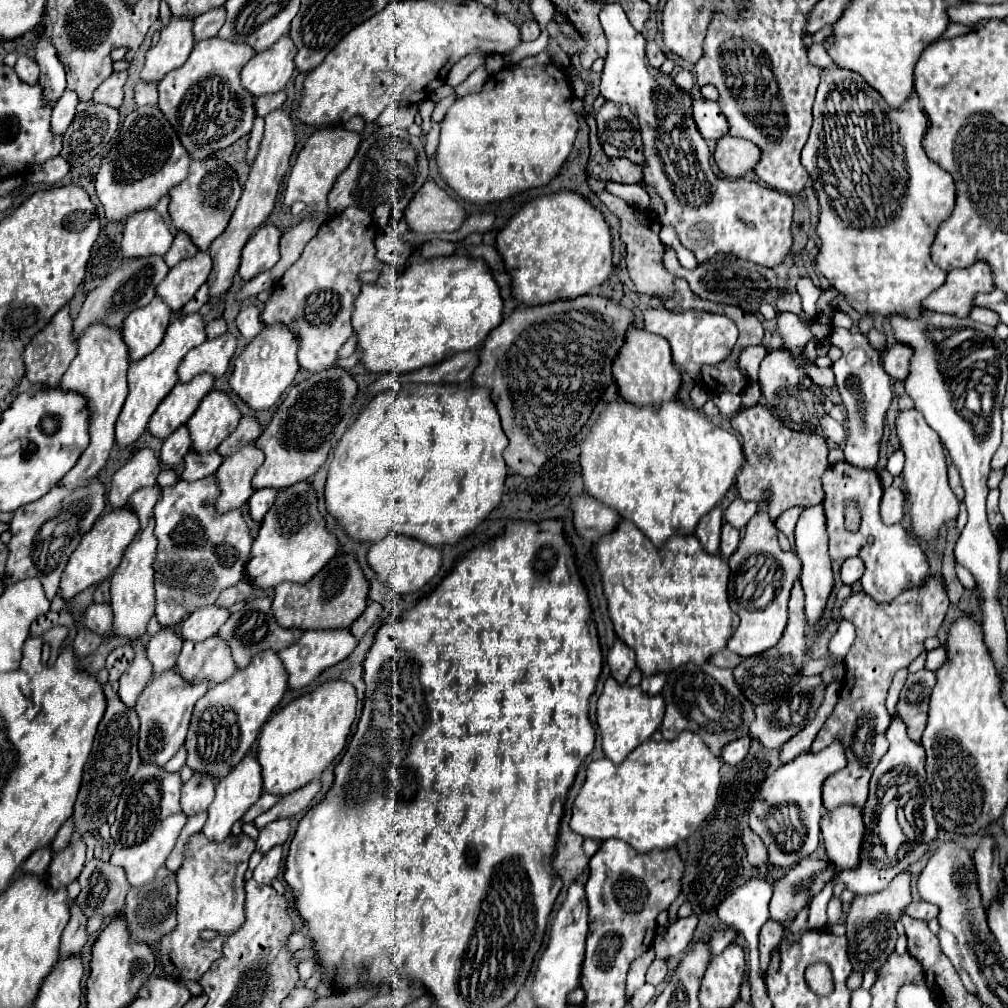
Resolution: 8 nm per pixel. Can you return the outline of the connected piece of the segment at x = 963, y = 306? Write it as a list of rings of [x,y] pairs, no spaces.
[[[977,261],[967,269],[953,269],[947,273],[947,281],[935,293],[931,293],[923,307],[935,313],[953,313],[957,317],[967,317],[973,307],[973,295],[979,291],[991,293],[995,283],[991,279],[991,265],[987,261]]]

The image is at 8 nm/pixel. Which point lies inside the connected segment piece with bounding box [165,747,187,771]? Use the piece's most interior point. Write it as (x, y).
(178, 761)

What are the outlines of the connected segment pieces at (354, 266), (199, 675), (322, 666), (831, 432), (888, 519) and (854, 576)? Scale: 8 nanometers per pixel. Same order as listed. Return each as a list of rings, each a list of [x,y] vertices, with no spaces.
[[[347,207],[343,213],[331,215],[307,243],[303,255],[287,269],[279,285],[275,285],[271,299],[265,303],[265,323],[285,323],[299,337],[299,365],[311,373],[325,369],[337,361],[341,345],[353,333],[351,313],[361,283],[357,275],[363,271],[381,271],[383,261],[377,259],[375,247],[377,227],[369,213]]]
[[[215,635],[197,643],[183,641],[183,651],[175,669],[183,675],[183,679],[191,683],[197,683],[205,677],[217,685],[229,679],[237,671],[237,665],[231,657],[231,649],[227,649],[227,641]]]
[[[315,629],[315,631],[305,631],[303,637],[293,643],[291,647],[283,649],[279,653],[287,673],[289,673],[289,687],[291,689],[299,689],[299,687],[305,687],[309,685],[321,671],[325,671],[327,667],[333,667],[337,665],[339,661],[347,659],[353,649],[357,647],[357,639],[351,635],[349,629]]]
[[[827,415],[823,421],[821,421],[821,431],[825,437],[829,437],[835,445],[843,445],[845,441],[845,427],[843,423],[837,423],[835,419],[831,419],[831,415]]]
[[[889,487],[883,491],[881,519],[885,525],[893,525],[903,519],[903,503],[905,503],[905,493],[901,489]]]
[[[857,557],[845,559],[845,563],[841,567],[841,581],[847,585],[853,585],[859,581],[861,575],[863,575],[863,561],[859,561]]]

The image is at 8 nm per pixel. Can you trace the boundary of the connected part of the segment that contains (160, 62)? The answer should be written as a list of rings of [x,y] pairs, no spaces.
[[[171,17],[169,25],[161,29],[159,41],[147,51],[145,67],[141,71],[143,81],[161,81],[169,71],[187,61],[195,45],[191,29],[193,17]]]

